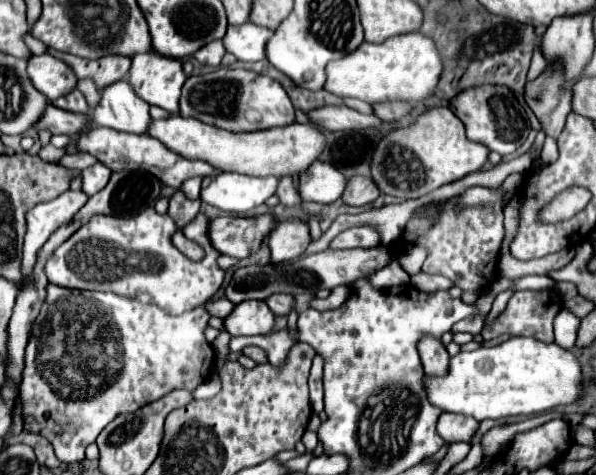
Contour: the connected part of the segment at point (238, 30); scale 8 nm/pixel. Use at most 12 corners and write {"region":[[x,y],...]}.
{"region":[[229,25],[223,45],[239,61],[265,59],[271,29]]}

